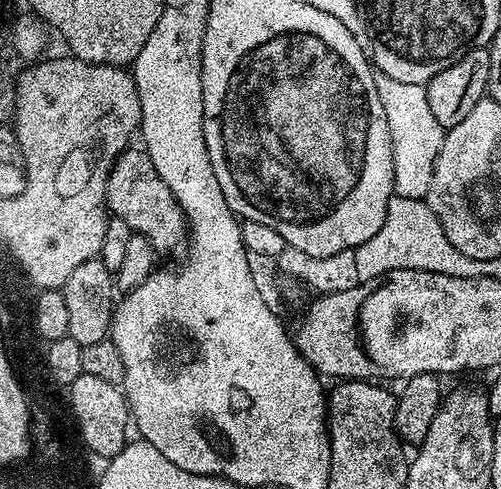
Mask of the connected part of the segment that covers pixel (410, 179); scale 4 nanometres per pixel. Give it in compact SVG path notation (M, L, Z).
M381 77L375 83L375 91L379 91L379 103L383 103L391 135L393 192L407 199L424 199L431 187L435 159L439 155L439 147L443 147L447 130L441 126L439 119L435 119L428 106L425 86L399 83L390 77Z

